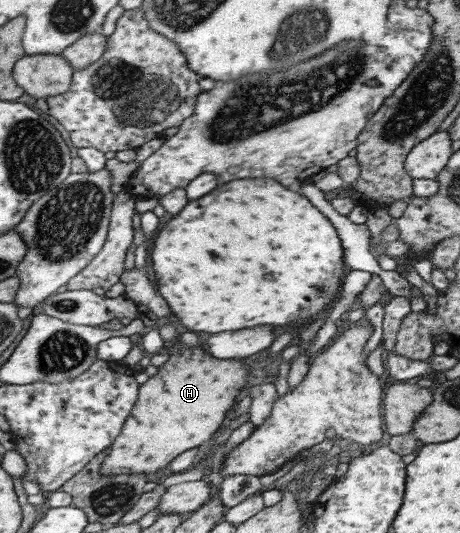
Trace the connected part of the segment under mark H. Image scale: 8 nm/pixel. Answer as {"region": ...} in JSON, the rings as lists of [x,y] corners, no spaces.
{"region":[[[177,340],[167,345],[164,353],[169,358],[158,366],[157,372],[152,377],[148,377],[138,386],[136,401],[123,422],[120,433],[110,444],[108,453],[101,461],[98,470],[100,475],[157,472],[181,452],[203,444],[215,434],[215,430],[225,418],[225,412],[235,402],[235,396],[239,394],[239,390],[251,383],[247,379],[249,372],[245,370],[241,360],[215,360],[205,350],[181,346]]]}

